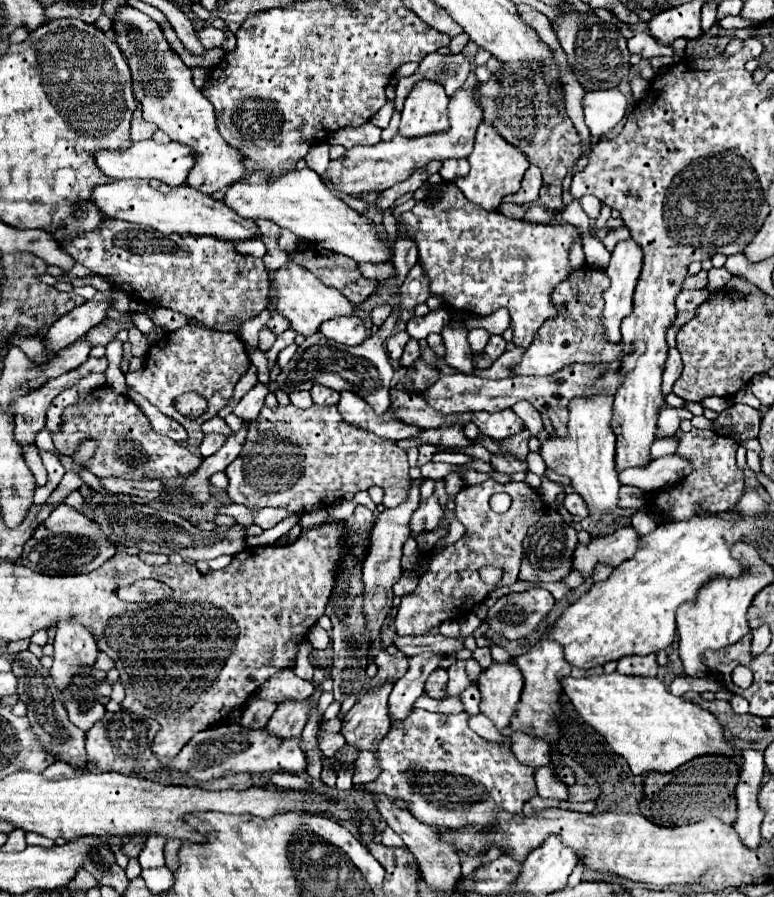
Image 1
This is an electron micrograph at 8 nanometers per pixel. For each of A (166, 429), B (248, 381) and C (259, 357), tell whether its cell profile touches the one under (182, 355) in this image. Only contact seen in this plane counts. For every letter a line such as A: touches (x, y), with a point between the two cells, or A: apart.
A: touches (163, 412)
B: touches (233, 391)
C: touches (247, 352)

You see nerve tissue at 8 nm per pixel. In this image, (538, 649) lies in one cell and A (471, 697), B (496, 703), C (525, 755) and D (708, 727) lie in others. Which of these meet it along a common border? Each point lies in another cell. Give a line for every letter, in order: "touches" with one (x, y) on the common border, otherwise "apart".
A: apart
B: touches (522, 685)
C: touches (536, 736)
D: touches (561, 680)

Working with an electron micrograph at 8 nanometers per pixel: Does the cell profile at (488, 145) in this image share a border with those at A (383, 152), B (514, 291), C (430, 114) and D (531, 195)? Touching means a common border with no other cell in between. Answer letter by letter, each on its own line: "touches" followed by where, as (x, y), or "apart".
A: touches (474, 140)
B: touches (470, 201)
C: apart
D: touches (519, 186)

